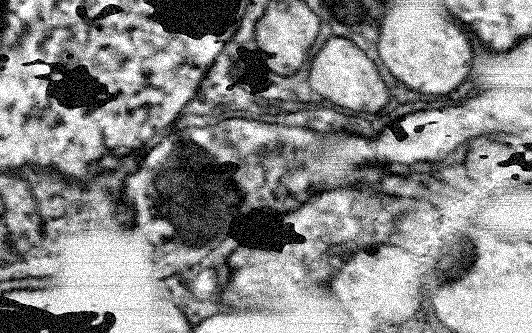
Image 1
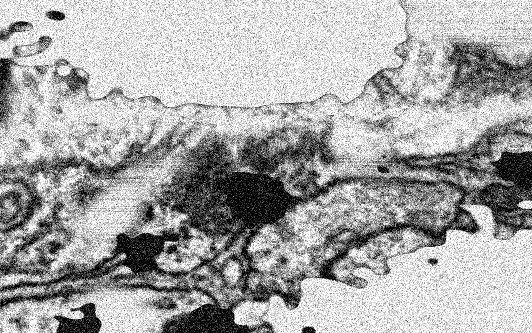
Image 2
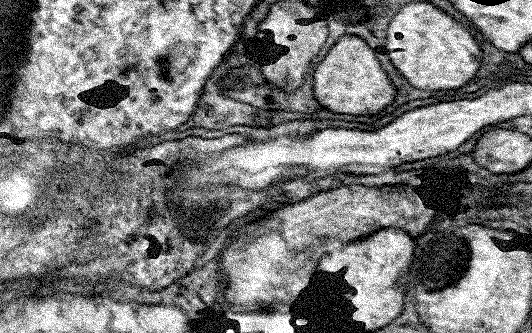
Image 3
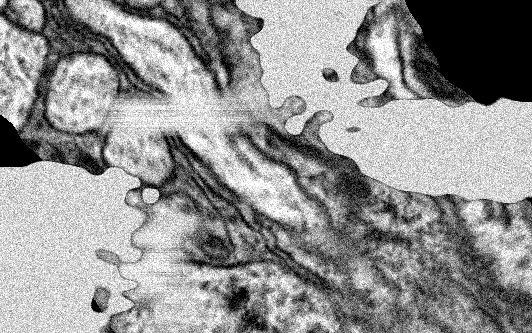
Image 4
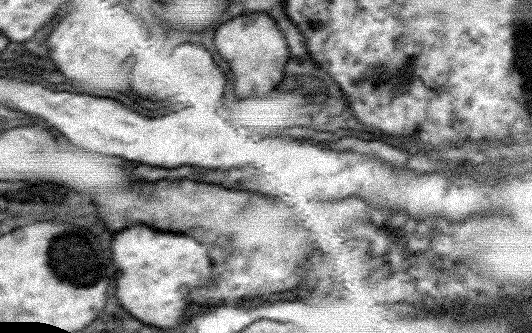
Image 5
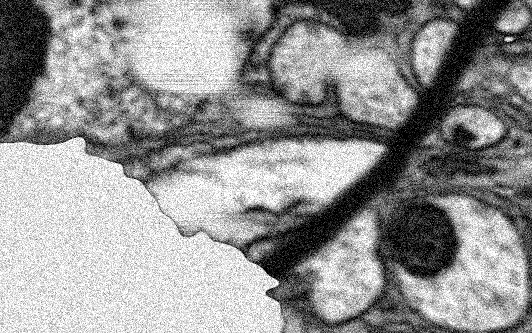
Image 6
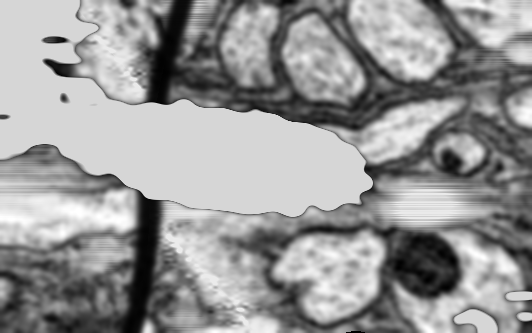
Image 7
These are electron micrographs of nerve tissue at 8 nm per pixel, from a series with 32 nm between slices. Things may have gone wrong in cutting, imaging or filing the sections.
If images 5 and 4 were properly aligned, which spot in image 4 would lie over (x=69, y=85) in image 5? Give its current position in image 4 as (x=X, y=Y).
(x=109, y=53)

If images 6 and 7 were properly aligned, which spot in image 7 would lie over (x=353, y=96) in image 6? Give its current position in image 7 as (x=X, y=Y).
(x=299, y=70)

